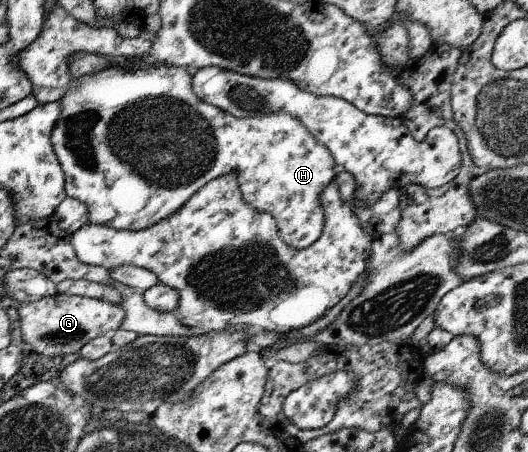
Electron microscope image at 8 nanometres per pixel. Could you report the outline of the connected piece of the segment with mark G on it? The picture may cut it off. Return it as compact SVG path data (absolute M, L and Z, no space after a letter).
M57 292L33 302L19 303L16 312L20 338L27 345L27 350L43 356L77 353L92 338L114 333L125 316L119 304Z

